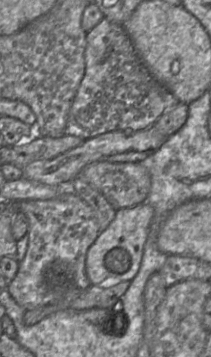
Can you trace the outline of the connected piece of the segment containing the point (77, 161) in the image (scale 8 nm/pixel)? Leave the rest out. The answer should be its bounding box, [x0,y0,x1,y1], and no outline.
[23,125,168,185]

